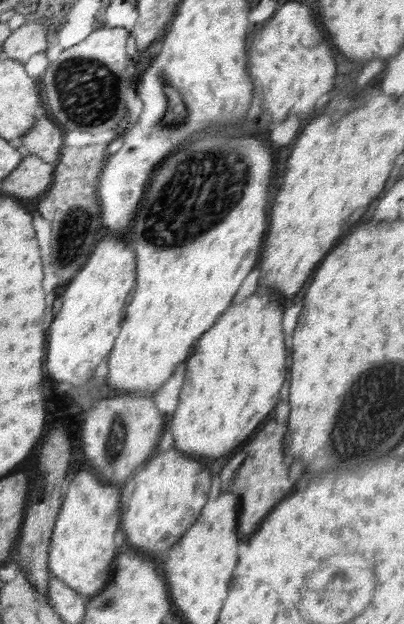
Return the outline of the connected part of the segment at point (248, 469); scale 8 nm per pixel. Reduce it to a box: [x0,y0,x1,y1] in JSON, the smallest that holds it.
[221,418,297,542]

